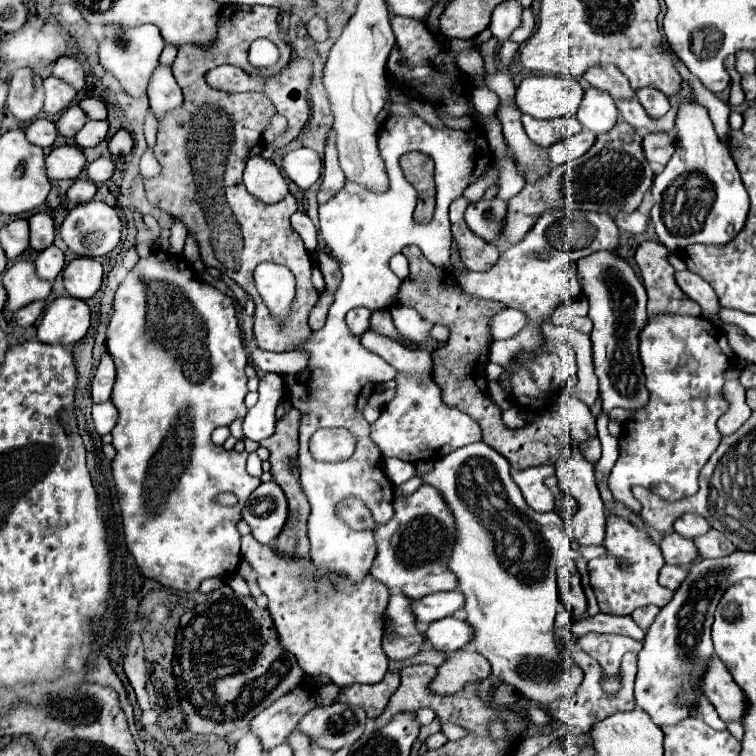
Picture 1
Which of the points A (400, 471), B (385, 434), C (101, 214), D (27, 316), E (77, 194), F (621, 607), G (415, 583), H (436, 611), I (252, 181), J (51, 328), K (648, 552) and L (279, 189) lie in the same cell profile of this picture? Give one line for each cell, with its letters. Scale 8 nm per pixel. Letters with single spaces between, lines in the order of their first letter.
A
B
C
D
E
F K
G
H
I L
J

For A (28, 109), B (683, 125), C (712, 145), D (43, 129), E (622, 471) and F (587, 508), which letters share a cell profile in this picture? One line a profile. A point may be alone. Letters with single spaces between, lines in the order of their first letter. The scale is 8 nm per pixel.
A
B C
D
E
F

